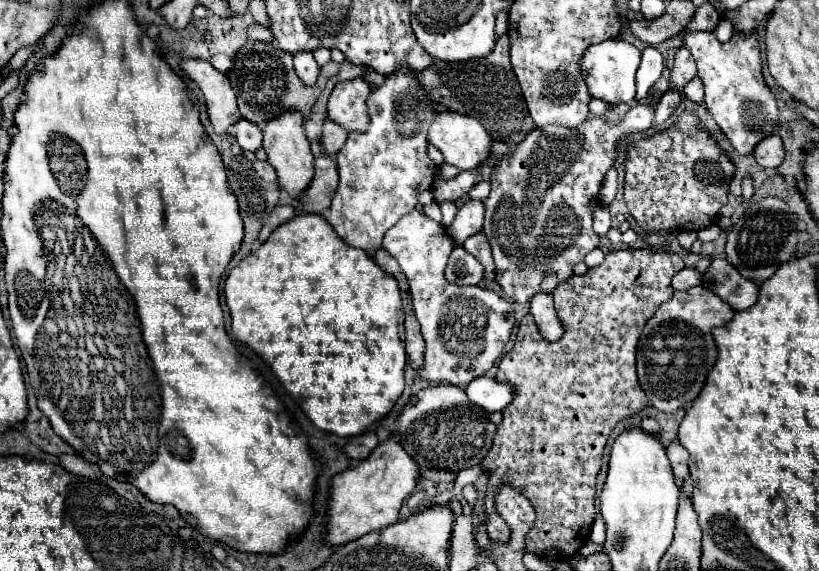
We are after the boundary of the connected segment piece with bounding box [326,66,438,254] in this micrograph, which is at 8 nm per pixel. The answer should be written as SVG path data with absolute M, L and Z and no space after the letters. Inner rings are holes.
M402 66L390 74L368 98L368 130L350 132L344 148L336 154L340 184L326 214L330 226L350 246L372 254L382 246L382 236L402 216L414 210L418 194L432 188L438 166L426 154L428 122L432 122L432 100L420 94L412 82L414 70Z

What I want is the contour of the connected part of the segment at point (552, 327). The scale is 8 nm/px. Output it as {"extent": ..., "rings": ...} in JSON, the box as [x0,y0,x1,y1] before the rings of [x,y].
{"extent":[530,294,564,342],"rings":[[[536,294],[530,300],[530,314],[536,320],[536,326],[546,342],[556,342],[564,334],[564,326],[554,310],[552,294]]]}

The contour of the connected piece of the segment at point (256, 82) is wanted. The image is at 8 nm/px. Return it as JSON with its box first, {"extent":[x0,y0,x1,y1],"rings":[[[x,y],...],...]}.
{"extent":[228,42,370,142],"rings":[[[256,42],[252,48],[244,48],[244,50],[240,50],[240,54],[236,54],[234,64],[228,72],[228,78],[232,82],[232,88],[236,90],[240,114],[246,120],[266,122],[268,118],[274,118],[276,114],[282,114],[288,108],[296,108],[304,114],[304,120],[306,120],[304,126],[306,126],[308,140],[320,142],[322,140],[322,126],[328,118],[326,102],[328,102],[332,88],[336,86],[336,82],[342,82],[342,80],[364,78],[368,74],[368,70],[370,70],[368,66],[352,64],[348,60],[344,60],[342,64],[336,64],[330,60],[326,66],[320,68],[320,76],[318,76],[316,86],[304,86],[304,82],[300,82],[300,78],[294,72],[290,54],[284,54],[284,50],[274,48],[272,44]]]}

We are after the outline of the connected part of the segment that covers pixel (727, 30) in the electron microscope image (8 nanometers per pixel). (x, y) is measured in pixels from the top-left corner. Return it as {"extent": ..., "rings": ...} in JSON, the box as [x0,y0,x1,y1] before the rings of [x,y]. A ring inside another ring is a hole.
{"extent":[713,19,733,42],"rings":[[[721,19],[713,33],[721,42],[727,42],[733,36],[733,26],[730,20]]]}

